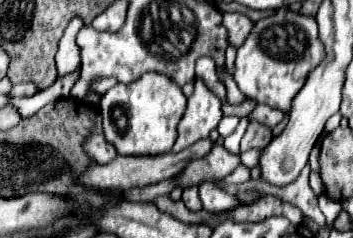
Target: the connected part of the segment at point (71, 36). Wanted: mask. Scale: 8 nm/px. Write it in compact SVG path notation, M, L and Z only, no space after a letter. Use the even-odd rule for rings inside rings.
M73 19L67 25L67 29L65 29L65 33L63 33L61 41L59 41L59 51L57 51L57 57L55 57L59 77L65 75L65 73L75 71L81 65L81 53L79 53L79 45L75 41L75 37L77 37L81 27L83 27L83 21L81 19Z

